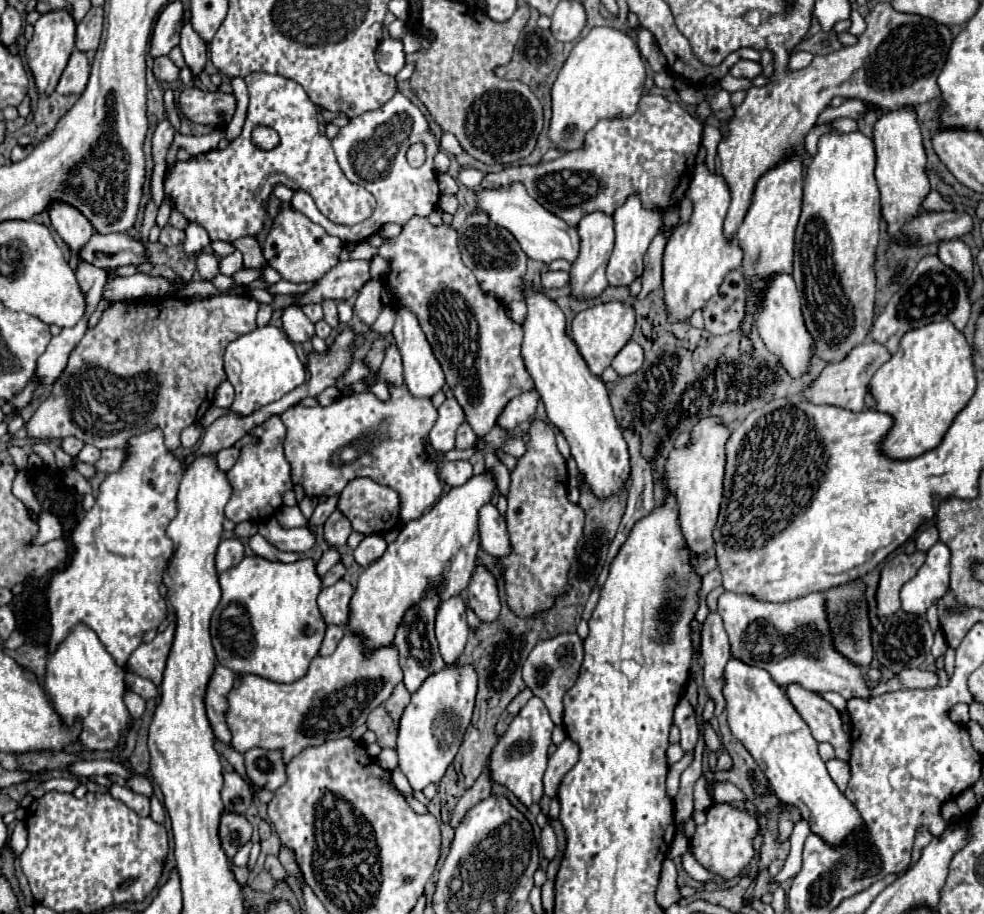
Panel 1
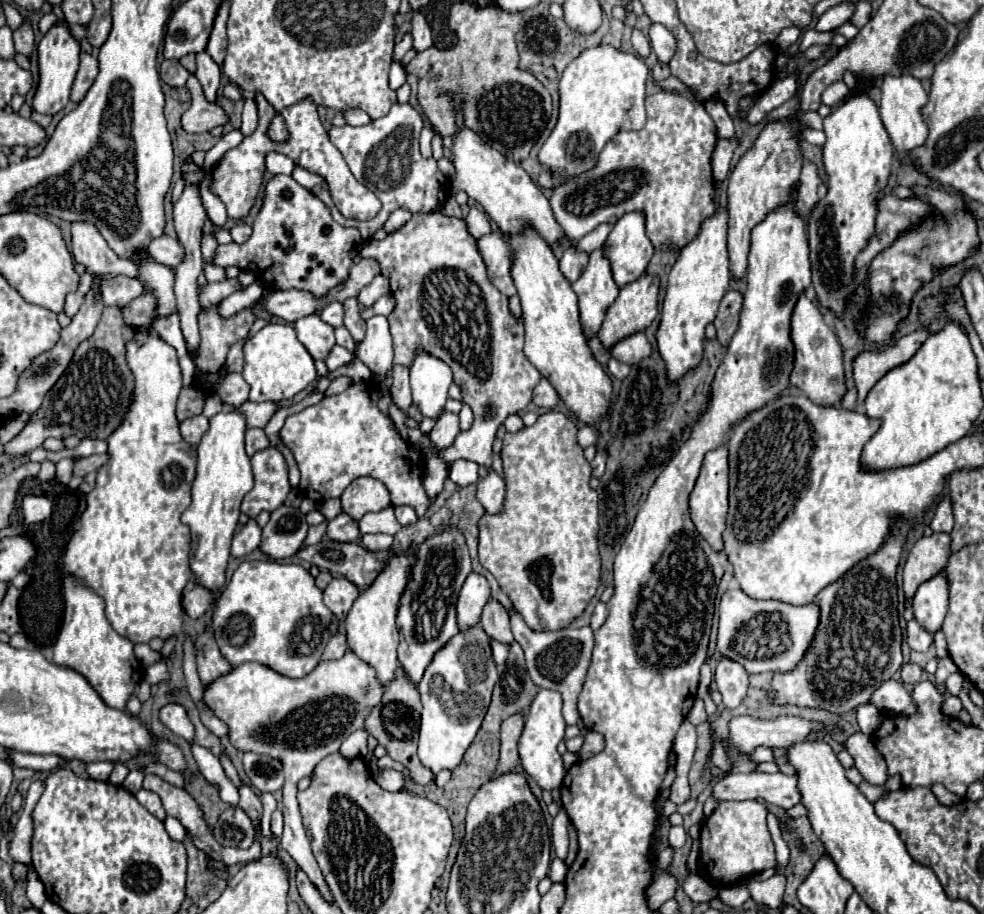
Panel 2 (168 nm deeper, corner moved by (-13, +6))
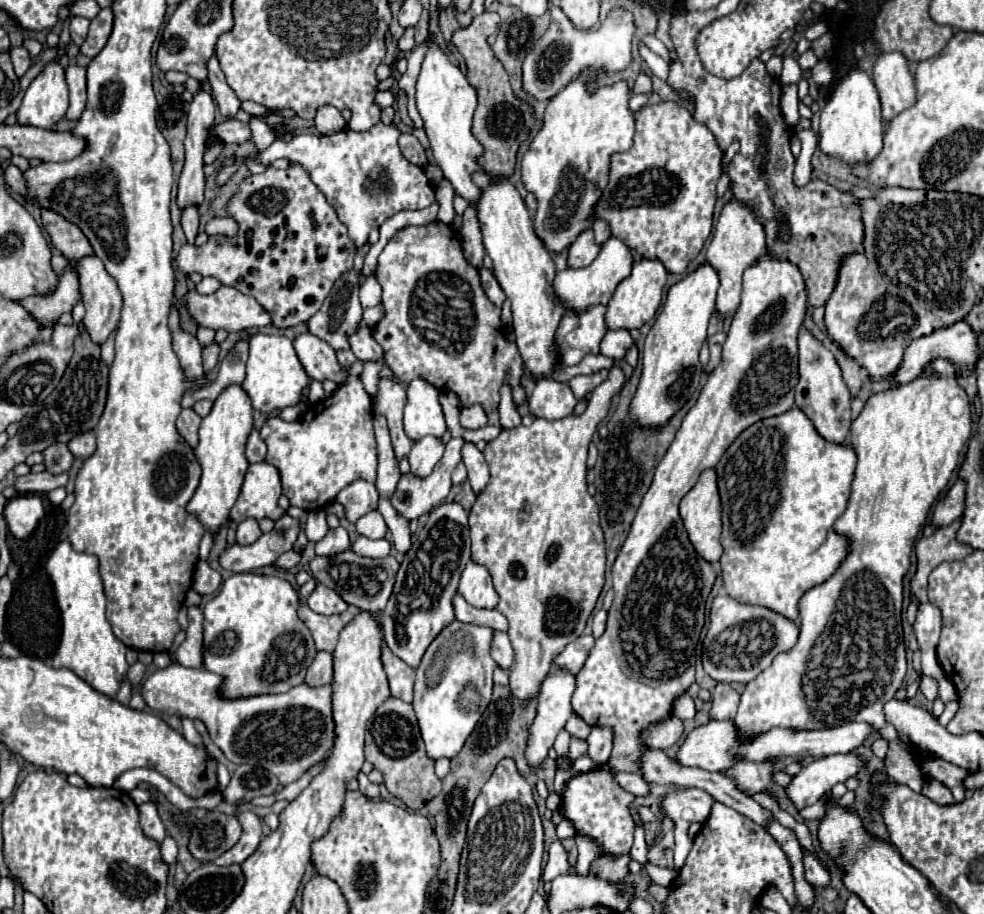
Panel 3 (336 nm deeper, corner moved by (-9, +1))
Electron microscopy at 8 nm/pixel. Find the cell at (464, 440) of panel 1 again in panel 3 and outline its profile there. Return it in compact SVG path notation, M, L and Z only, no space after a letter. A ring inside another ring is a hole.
M470 405L462 407L460 411L460 423L466 429L482 429L488 425L488 415L482 405Z

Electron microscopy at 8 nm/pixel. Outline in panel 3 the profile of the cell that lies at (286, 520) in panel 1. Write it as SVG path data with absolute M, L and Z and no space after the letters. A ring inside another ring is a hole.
M320 509L320 511L310 511L310 513L308 513L304 533L306 533L308 541L312 541L312 543L320 541L320 539L322 539L322 537L328 533L328 525L326 525L326 513L324 513L322 509Z

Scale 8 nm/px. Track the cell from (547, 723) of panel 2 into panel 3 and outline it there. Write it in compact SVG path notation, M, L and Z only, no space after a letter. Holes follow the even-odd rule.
M554 667L552 673L544 679L544 685L542 685L540 697L538 697L538 715L530 727L530 743L526 749L526 759L532 767L538 767L548 757L548 749L554 745L558 731L566 725L566 721L574 713L572 705L570 705L570 697L574 693L574 689L576 689L576 675L570 673L568 669Z

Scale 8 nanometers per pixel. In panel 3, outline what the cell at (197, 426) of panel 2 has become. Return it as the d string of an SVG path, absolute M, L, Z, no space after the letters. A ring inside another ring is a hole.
M182 409L176 427L180 431L180 435L188 441L188 445L194 449L198 445L198 429L200 429L200 421L202 417L194 411L194 409Z

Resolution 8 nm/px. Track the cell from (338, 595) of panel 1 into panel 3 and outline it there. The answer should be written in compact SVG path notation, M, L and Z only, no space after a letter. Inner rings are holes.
M322 583L316 585L312 595L306 599L306 605L320 615L336 615L348 607L336 591L332 591L330 587L326 587Z

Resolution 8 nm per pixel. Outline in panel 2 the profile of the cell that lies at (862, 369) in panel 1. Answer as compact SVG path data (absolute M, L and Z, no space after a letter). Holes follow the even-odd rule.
M918 330L908 336L902 336L896 340L896 344L890 344L880 350L866 350L860 352L854 358L854 384L858 390L858 408L862 410L864 398L870 392L870 388L888 372L888 368L894 368L896 364L902 364L904 360L910 360L914 352L920 348L920 344L928 338L928 330Z

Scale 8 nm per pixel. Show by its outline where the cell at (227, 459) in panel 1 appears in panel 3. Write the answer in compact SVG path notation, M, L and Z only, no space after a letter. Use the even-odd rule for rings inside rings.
M254 429L246 443L246 459L250 463L260 463L260 461L264 461L264 457L266 457L266 445L264 445L260 433Z

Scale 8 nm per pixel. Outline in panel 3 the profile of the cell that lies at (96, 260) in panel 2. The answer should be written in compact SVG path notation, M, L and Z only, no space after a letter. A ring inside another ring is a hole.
M84 257L84 261L80 261L76 271L78 271L78 277L80 277L80 291L82 291L82 301L84 301L84 307L86 307L86 317L84 317L86 331L96 345L102 345L120 321L122 295L118 291L116 281L108 275L108 271L104 269L104 263L98 257Z

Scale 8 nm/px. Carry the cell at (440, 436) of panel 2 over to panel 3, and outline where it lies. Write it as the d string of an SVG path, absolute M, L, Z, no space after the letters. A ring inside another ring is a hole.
M424 437L416 441L408 453L410 461L410 475L424 479L434 471L434 465L442 459L444 455L444 443L436 441L434 437Z

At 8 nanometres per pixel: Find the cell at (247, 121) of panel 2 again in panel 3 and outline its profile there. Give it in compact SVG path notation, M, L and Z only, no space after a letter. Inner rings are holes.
M252 119L250 125L252 125L252 143L258 147L258 151L260 149L266 149L268 145L272 145L276 141L274 129L270 125L266 125L264 121Z

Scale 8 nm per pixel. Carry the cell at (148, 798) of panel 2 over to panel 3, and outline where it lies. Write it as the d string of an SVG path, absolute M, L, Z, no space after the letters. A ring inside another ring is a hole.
M150 801L142 803L138 807L138 811L140 811L140 825L142 825L144 835L150 837L150 839L154 839L156 843L162 843L164 837L166 837L166 831L164 831L164 823L162 823L162 819L160 819L154 803L150 803Z

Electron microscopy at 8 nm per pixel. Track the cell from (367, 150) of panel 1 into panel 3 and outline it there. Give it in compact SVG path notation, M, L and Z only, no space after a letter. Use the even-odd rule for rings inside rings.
M378 123L364 133L342 129L334 135L296 135L290 141L276 139L268 149L254 153L250 157L242 157L242 159L248 159L248 161L260 163L260 165L270 165L272 161L276 161L280 157L288 157L290 163L304 165L304 169L310 173L316 187L326 195L328 203L336 209L340 221L348 227L348 235L354 241L354 245L362 247L368 241L368 233L372 229L380 227L386 219L390 219L398 211L402 211L402 209L424 209L436 201L434 189L432 189L428 177L424 175L424 171L420 167L412 165L410 161L406 161L404 155L400 153L398 137L400 137L400 131L396 129L396 125Z

